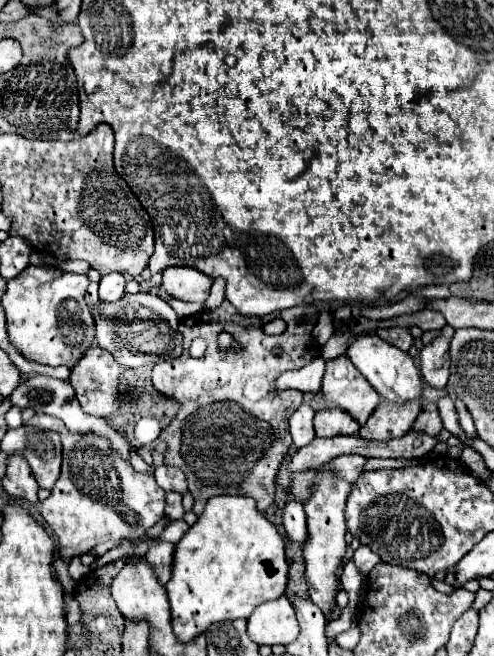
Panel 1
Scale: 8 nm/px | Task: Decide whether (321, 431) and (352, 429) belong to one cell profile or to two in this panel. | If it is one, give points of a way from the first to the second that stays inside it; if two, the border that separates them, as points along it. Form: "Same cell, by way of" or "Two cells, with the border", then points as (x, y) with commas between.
Same cell, by way of (345, 426)

